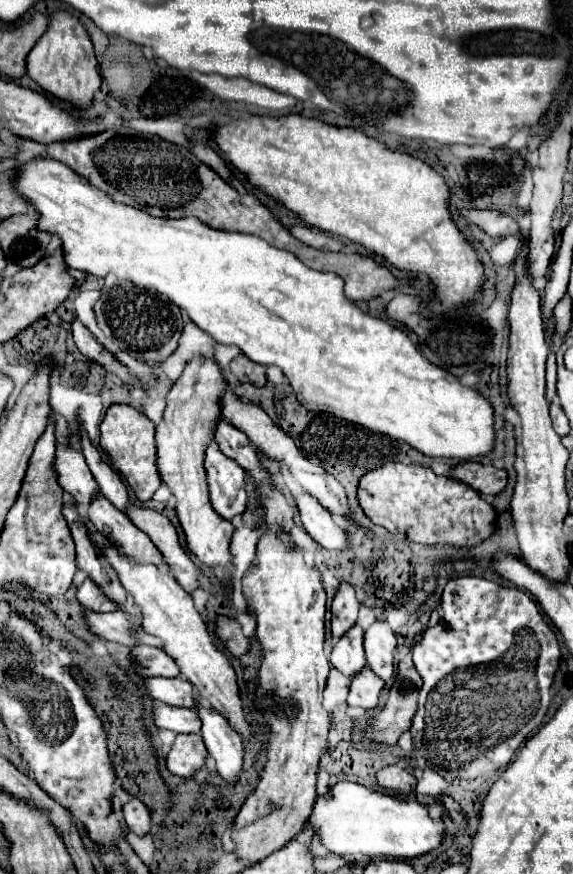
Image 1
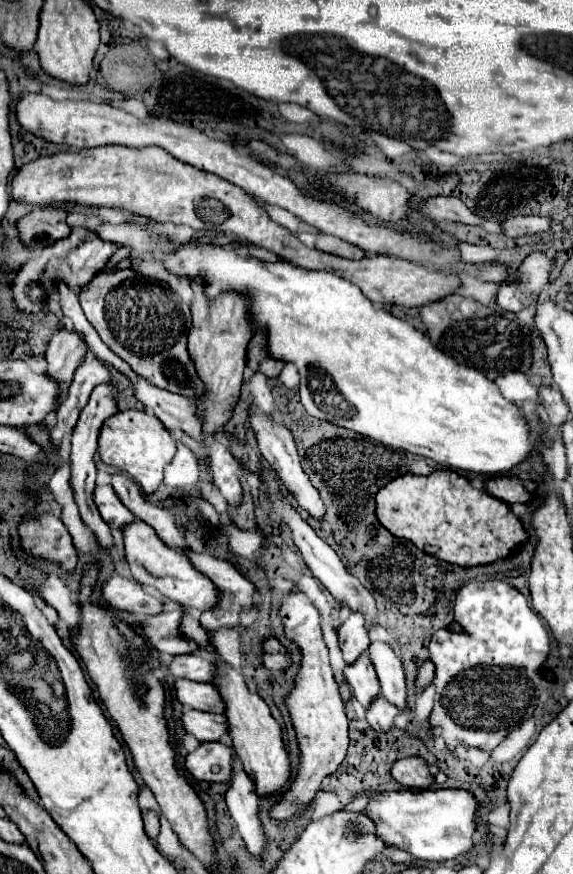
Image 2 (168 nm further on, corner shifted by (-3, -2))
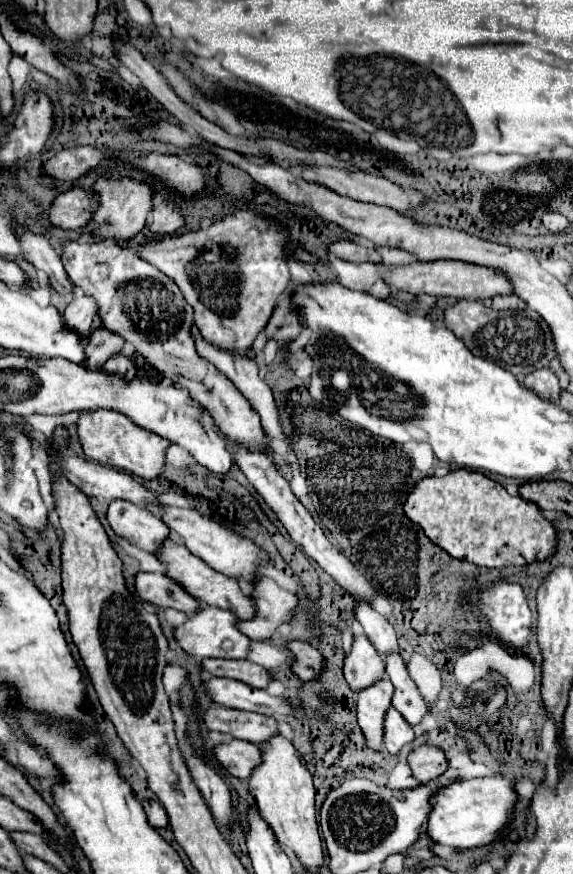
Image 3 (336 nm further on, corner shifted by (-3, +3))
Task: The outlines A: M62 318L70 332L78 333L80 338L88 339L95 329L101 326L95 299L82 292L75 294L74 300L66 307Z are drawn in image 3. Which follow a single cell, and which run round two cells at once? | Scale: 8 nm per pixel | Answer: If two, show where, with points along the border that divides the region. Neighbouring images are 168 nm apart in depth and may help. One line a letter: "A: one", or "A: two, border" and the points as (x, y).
A: one

